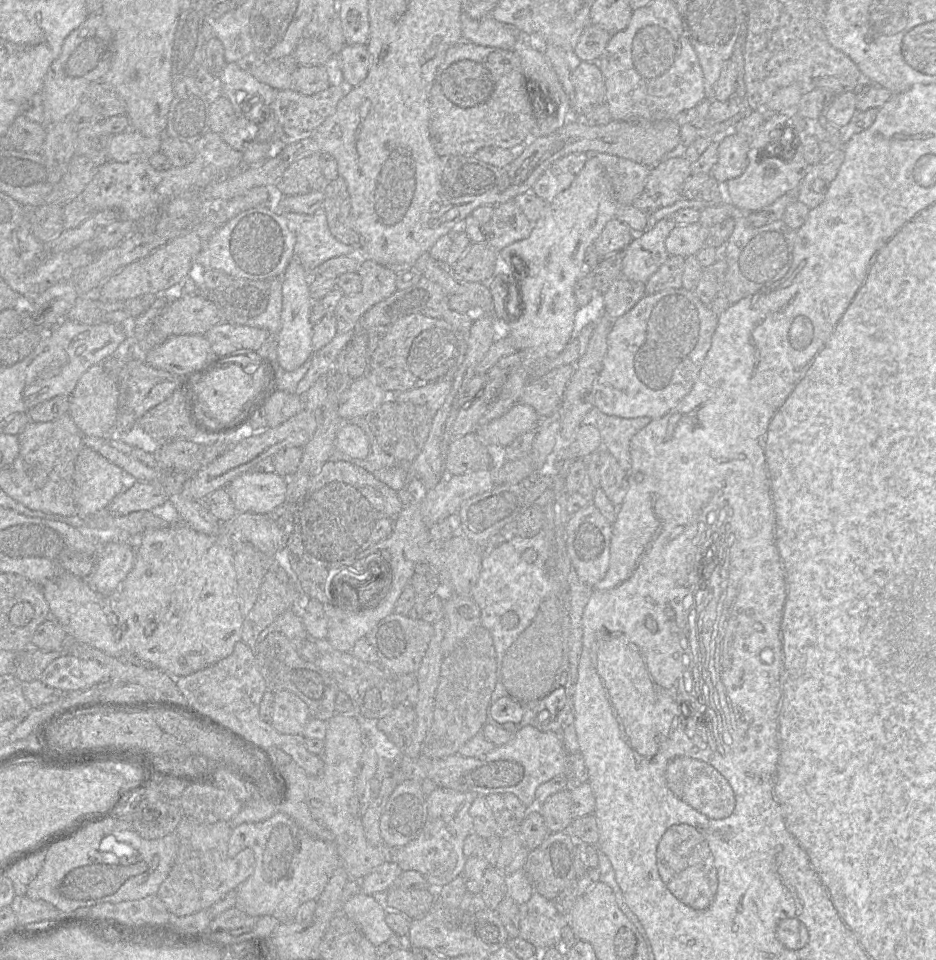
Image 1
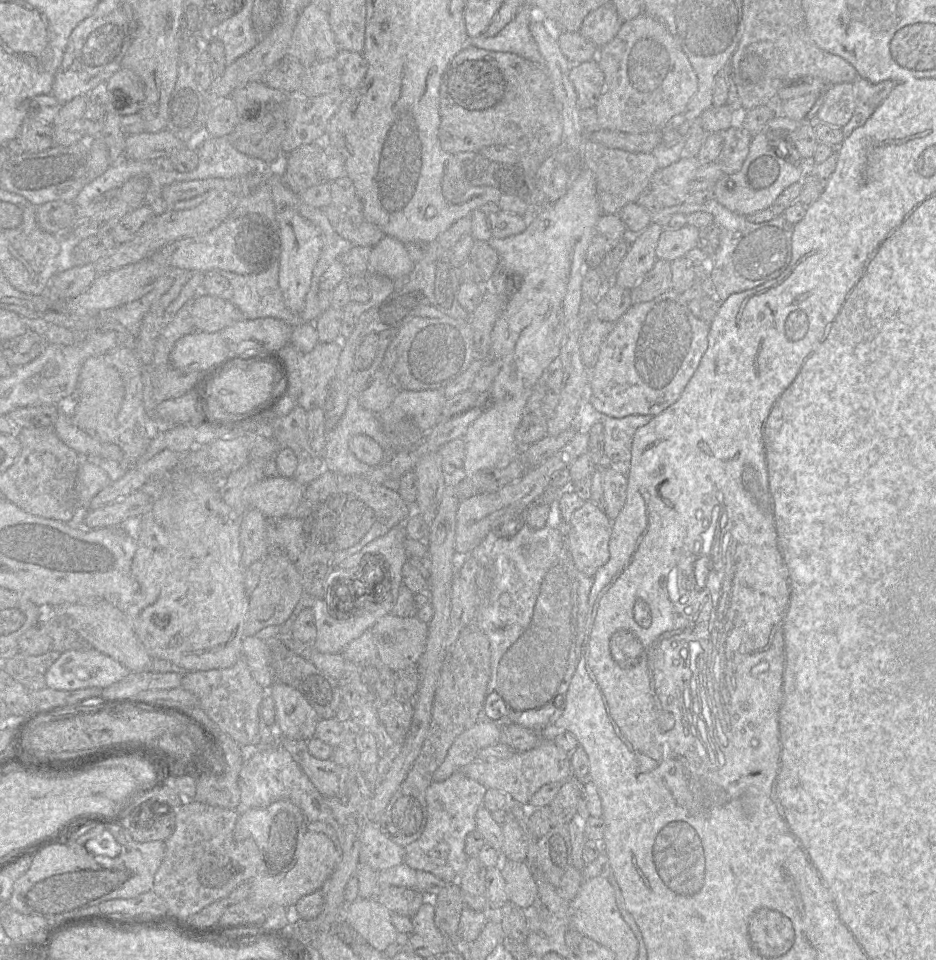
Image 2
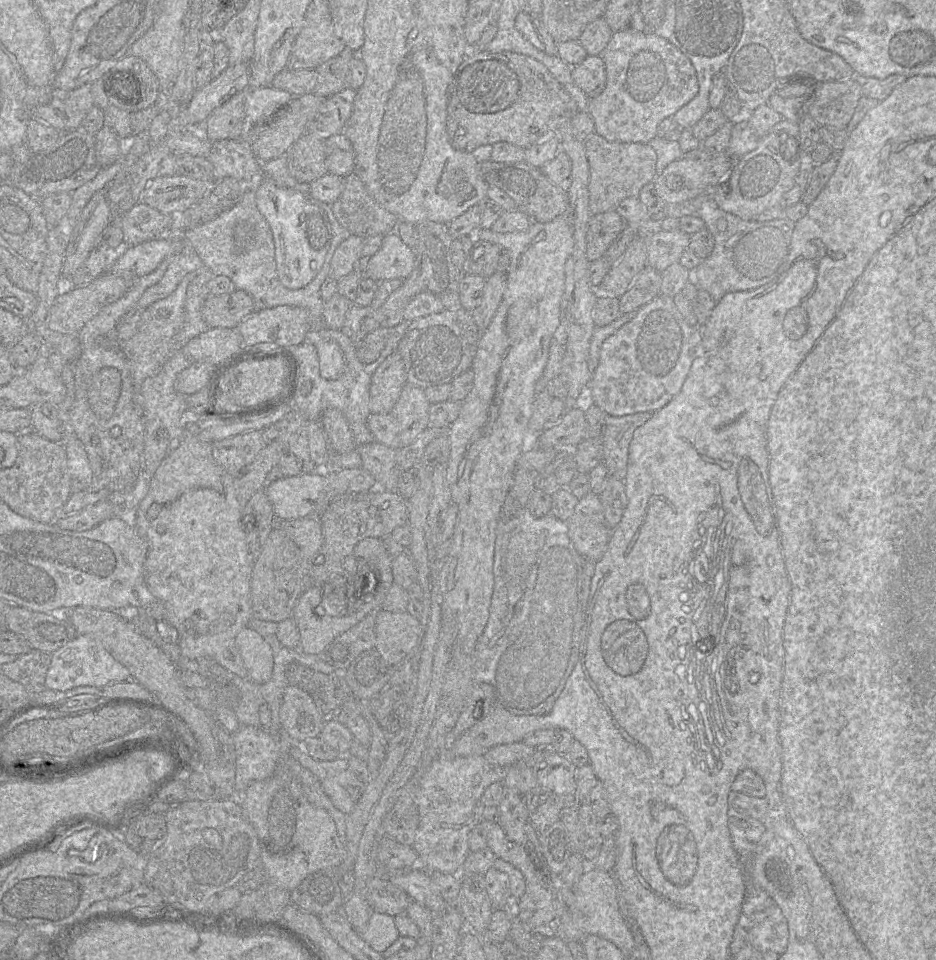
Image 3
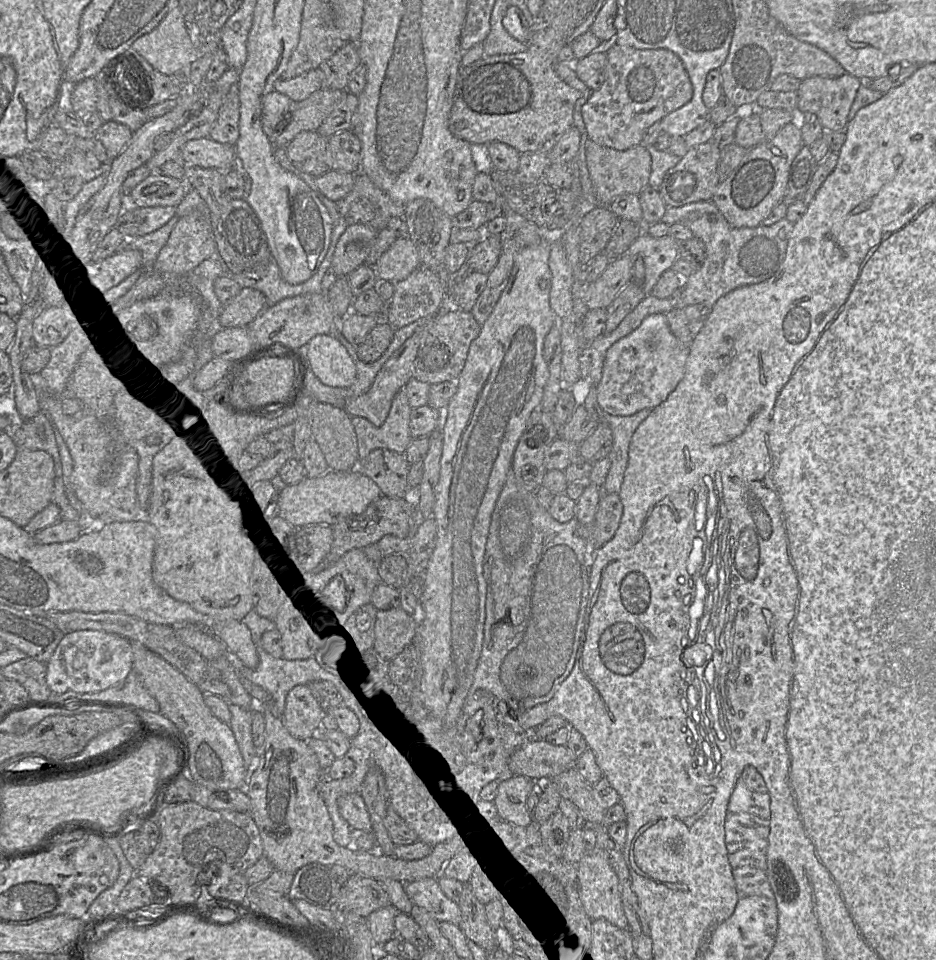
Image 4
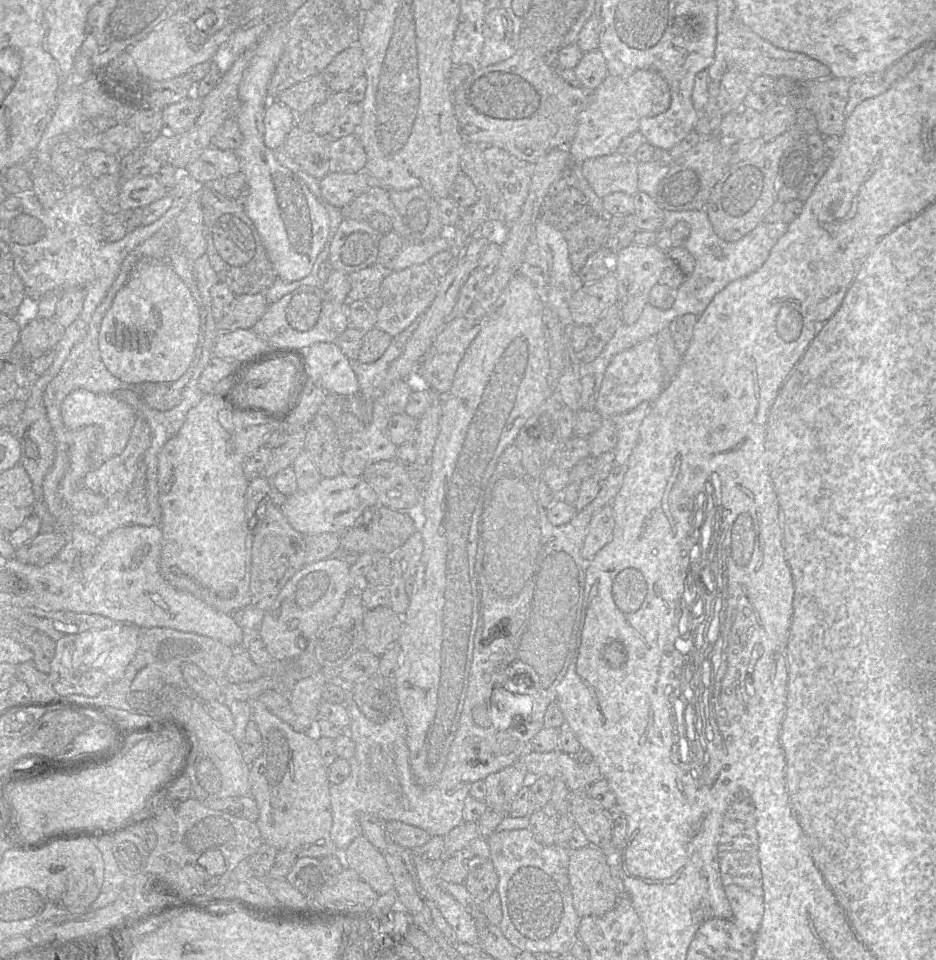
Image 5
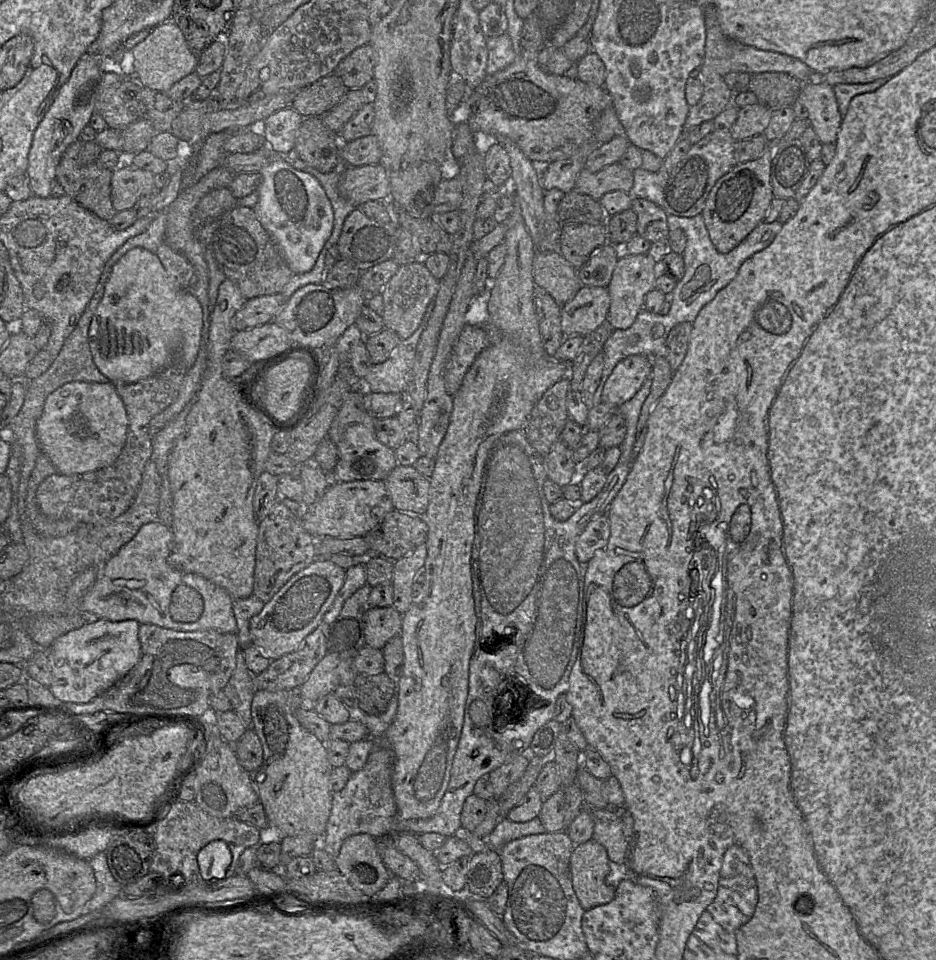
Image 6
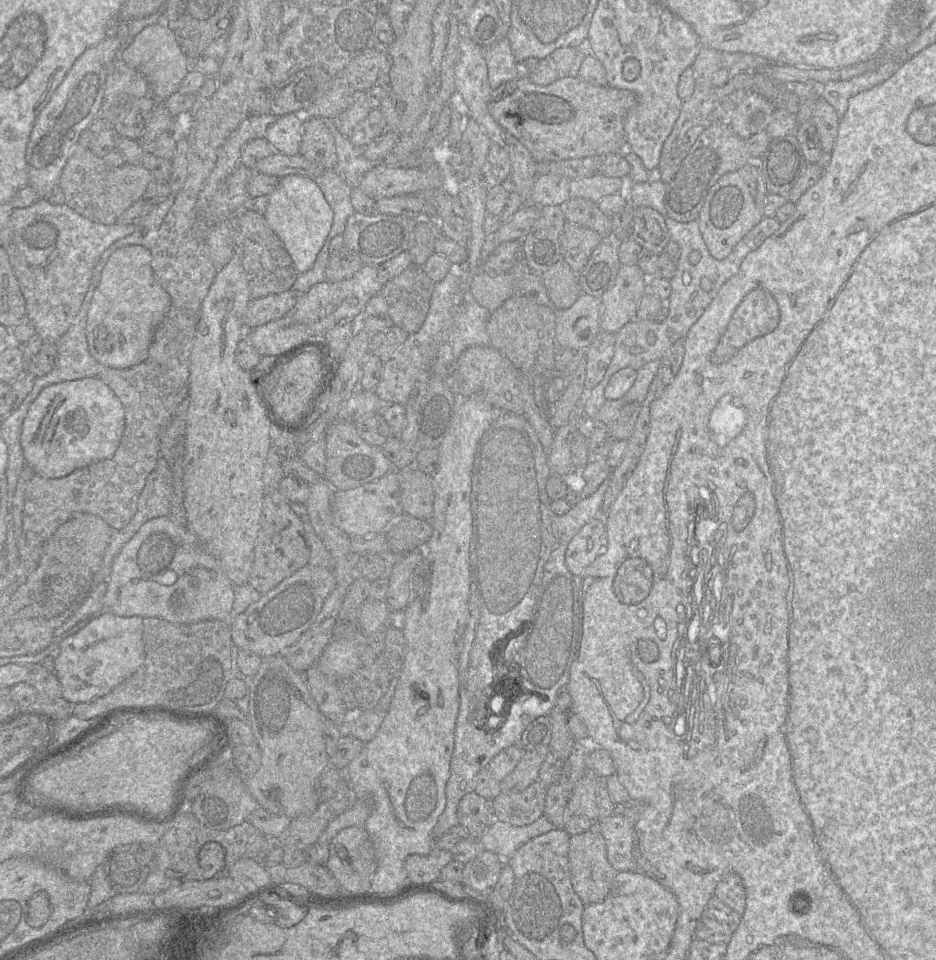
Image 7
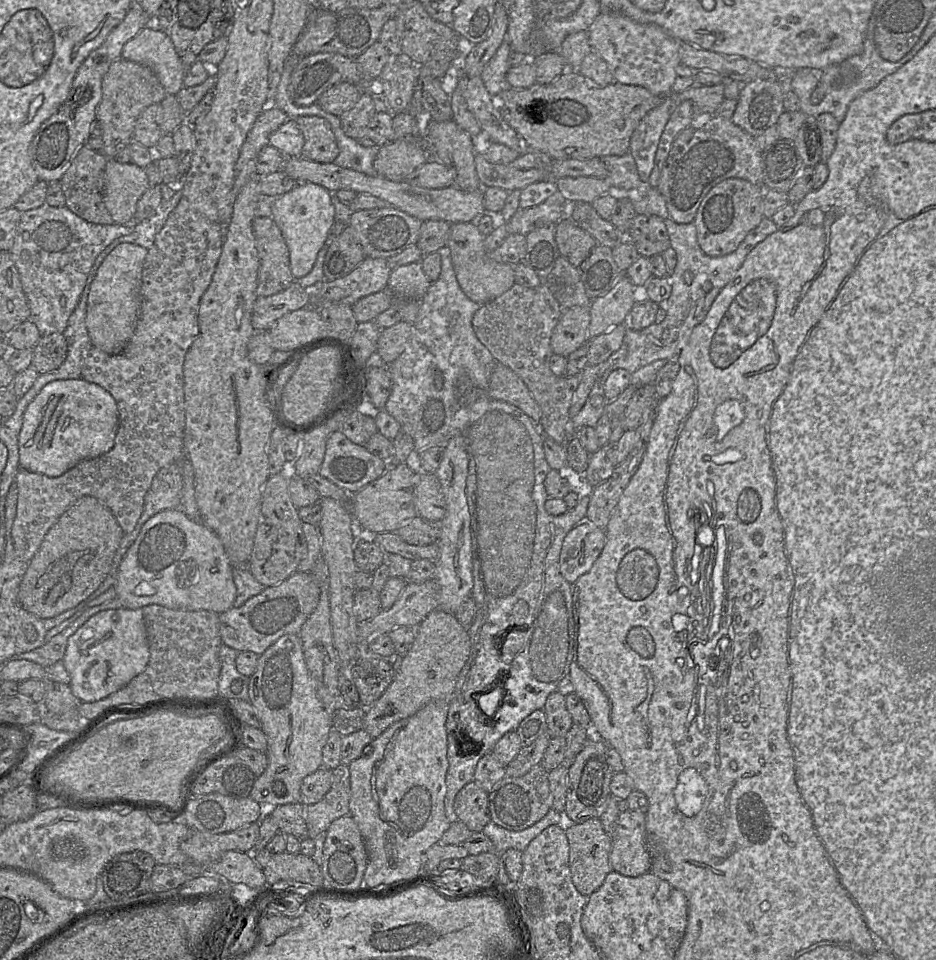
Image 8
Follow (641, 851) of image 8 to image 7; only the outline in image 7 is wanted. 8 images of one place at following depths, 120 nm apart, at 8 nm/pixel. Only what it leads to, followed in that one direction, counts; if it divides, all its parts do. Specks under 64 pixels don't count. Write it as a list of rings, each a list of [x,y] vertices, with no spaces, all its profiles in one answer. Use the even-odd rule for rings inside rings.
[[[616,815],[598,822],[596,828],[606,842],[606,857],[616,872],[635,869],[635,825],[625,816]]]

